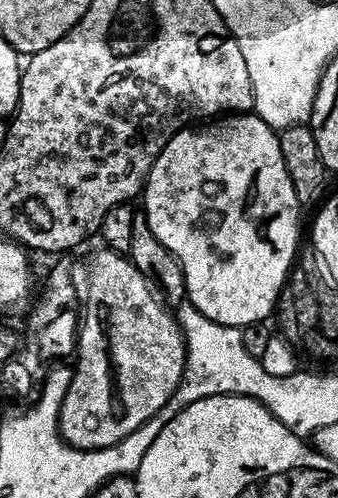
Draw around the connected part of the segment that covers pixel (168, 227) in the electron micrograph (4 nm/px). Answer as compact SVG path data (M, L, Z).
M234 112L172 136L160 156L156 156L156 164L152 164L141 202L156 240L180 260L187 299L208 320L241 328L269 319L275 313L278 296L300 250L300 207L292 180L288 180L288 168L284 168L278 134L263 118L253 112Z

